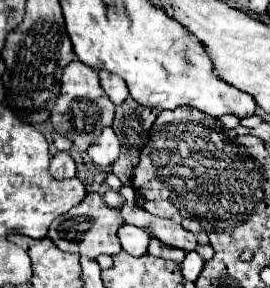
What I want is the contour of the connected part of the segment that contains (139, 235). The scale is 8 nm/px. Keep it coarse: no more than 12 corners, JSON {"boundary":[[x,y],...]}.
{"boundary":[[124,224],[118,230],[122,248],[130,256],[144,256],[148,232]]}

